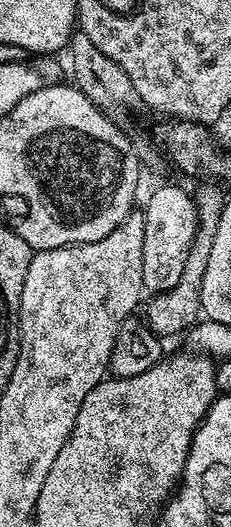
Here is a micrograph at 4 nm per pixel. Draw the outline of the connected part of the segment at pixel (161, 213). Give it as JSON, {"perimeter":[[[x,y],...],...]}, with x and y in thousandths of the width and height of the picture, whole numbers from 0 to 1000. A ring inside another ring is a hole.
{"perimeter":[[[688,355],[641,374],[636,395],[615,395],[610,406],[628,419],[628,465],[610,465],[610,526],[623,546],[654,556],[727,552],[766,541],[784,510],[801,510],[801,488],[818,488],[835,450],[861,433],[840,376],[814,364],[805,370],[775,355]]]}

